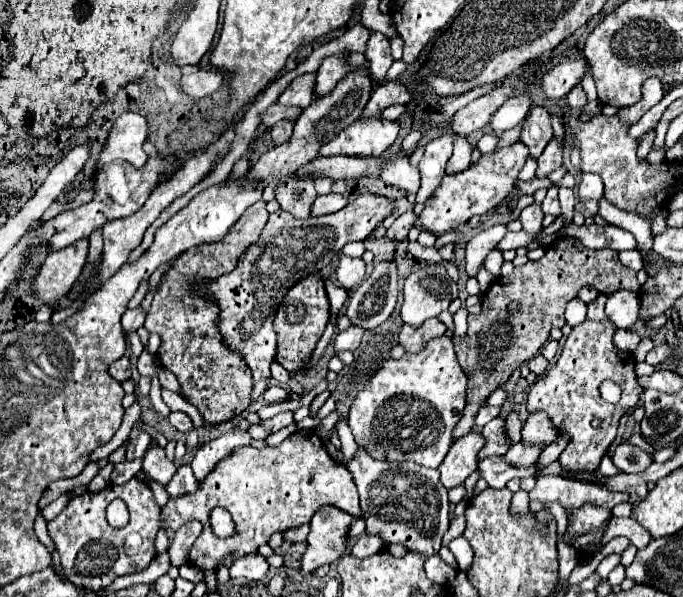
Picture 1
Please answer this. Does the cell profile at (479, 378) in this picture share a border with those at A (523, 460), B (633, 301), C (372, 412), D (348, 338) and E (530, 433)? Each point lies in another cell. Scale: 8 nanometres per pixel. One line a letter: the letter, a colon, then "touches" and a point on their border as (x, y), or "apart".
A: apart
B: touches (623, 289)
C: touches (466, 386)
D: apart
E: apart

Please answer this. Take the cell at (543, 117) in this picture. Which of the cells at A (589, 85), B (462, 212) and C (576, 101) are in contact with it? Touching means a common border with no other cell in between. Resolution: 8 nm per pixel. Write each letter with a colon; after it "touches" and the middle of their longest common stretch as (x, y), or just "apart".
A: apart
B: touches (527, 146)
C: apart

